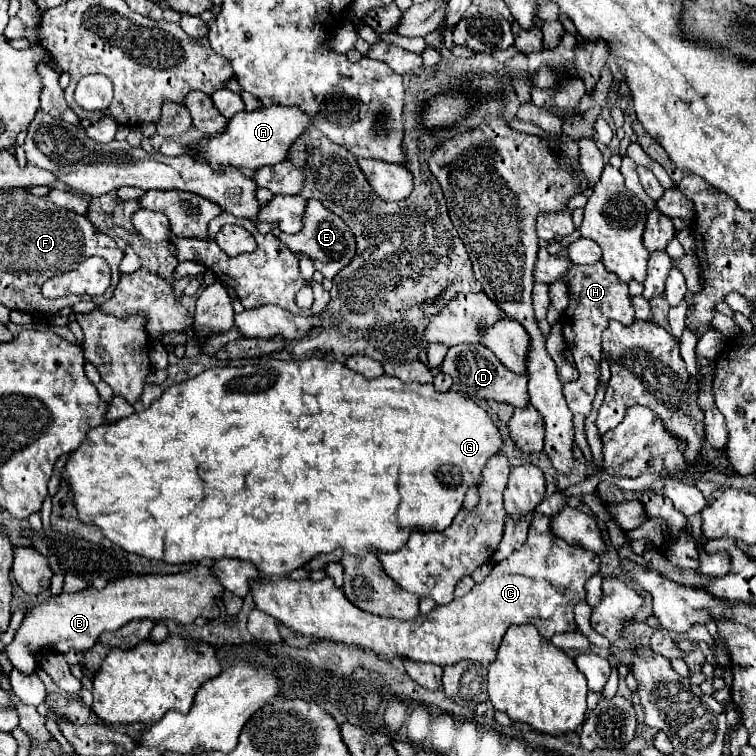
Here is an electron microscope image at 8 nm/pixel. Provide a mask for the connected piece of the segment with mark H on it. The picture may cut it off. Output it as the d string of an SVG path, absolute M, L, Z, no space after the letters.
M601 262L587 264L587 266L575 266L571 264L561 276L563 282L569 286L569 306L563 312L561 326L563 326L563 338L567 342L569 352L575 358L575 366L579 370L579 380L569 382L563 386L563 394L567 400L567 406L573 414L589 414L591 402L597 390L599 382L599 362L601 362L601 332L607 328L611 318L617 318L621 324L631 324L635 320L633 302L629 296L629 288L625 282L621 282L617 276L607 272Z

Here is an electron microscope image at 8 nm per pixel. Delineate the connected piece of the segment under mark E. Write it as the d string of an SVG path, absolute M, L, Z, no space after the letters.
M309 200L307 202L307 212L303 216L303 230L299 234L279 234L279 240L283 244L287 244L287 248L297 254L299 258L307 256L313 260L315 270L323 272L325 278L333 278L341 268L345 268L351 258L355 256L355 236L351 232L351 228L333 212L329 212L327 208L323 208L323 204L319 200Z

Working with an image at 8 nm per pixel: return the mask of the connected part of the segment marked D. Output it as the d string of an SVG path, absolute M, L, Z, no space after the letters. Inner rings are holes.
M463 344L453 346L447 352L445 362L441 364L441 370L453 378L453 390L469 394L469 398L479 400L495 400L503 404L511 404L513 408L525 408L529 404L527 396L527 376L519 376L511 372L489 348L483 344ZM473 352L473 356L471 356Z

